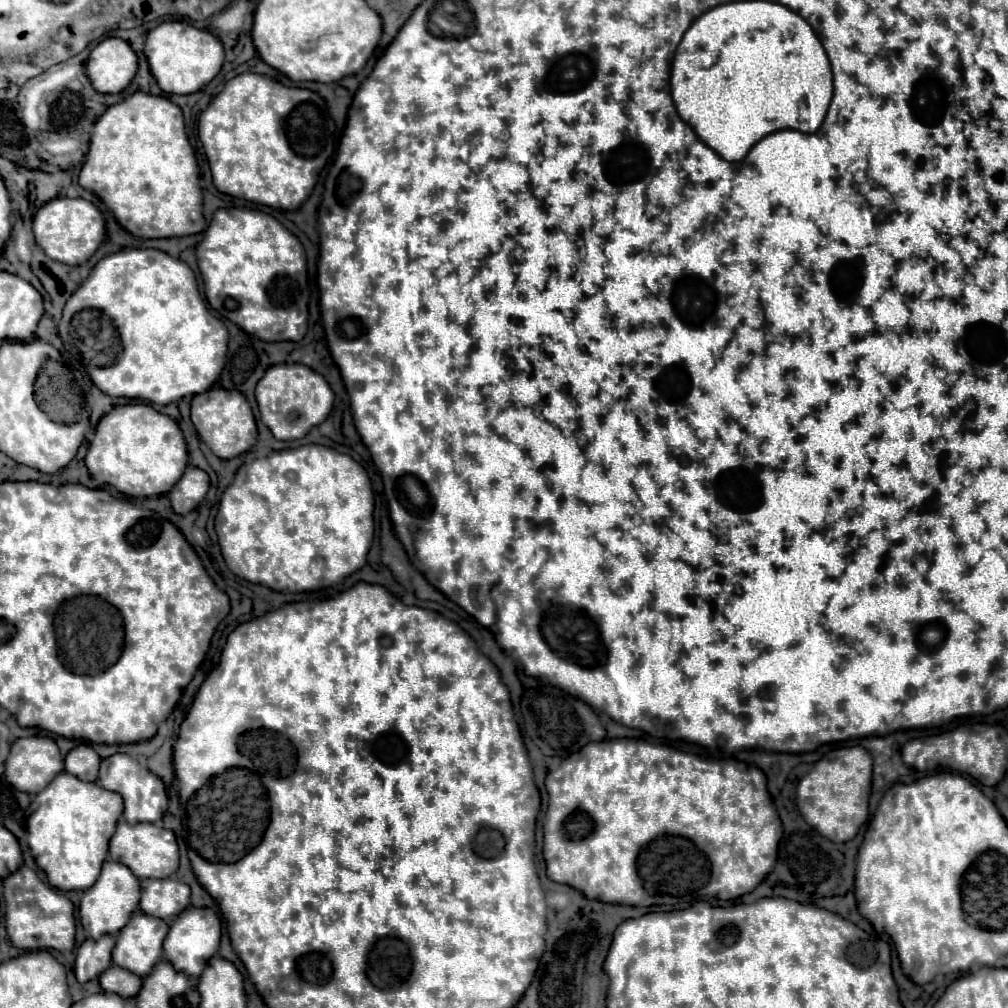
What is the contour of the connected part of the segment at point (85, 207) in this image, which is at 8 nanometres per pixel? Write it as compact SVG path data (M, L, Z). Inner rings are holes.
M53 198L49 200L33 220L33 232L37 244L43 248L43 252L57 262L79 266L87 262L95 250L99 248L103 236L105 236L105 222L99 212L99 208L83 198Z

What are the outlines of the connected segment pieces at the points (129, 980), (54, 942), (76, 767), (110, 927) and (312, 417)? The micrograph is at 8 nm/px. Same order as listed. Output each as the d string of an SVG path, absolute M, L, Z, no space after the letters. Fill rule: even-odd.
M111 966L109 970L105 970L99 976L99 982L101 982L105 992L115 992L115 994L119 994L123 998L133 998L141 990L143 978L133 974L133 972L125 972L125 968Z
M27 866L19 868L15 874L7 876L3 880L5 886L5 920L7 920L7 934L13 942L13 946L21 950L41 950L41 948L53 948L59 952L67 952L75 946L75 916L73 916L73 902L57 894L51 886L47 886L43 880L37 878L33 870ZM39 938L45 938L39 946Z
M75 746L67 758L65 758L65 770L85 782L95 782L99 774L99 762L101 758L91 746Z
M107 860L103 864L99 880L89 890L85 890L81 896L79 914L81 914L81 924L87 932L87 936L91 936L91 938L101 938L103 934L115 936L129 922L129 916L137 908L139 898L141 898L141 886L139 886L137 876L133 876L133 872L129 872L129 868L125 868L125 864Z
M277 364L271 366L259 380L255 390L261 420L271 428L277 440L299 440L313 426L321 424L333 408L333 390L325 378L303 364Z

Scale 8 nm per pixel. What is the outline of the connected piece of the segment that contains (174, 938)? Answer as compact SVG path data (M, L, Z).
M189 906L171 924L169 936L165 938L165 948L163 950L165 950L167 960L179 972L185 972L187 976L195 976L197 978L203 972L203 968L209 962L209 958L217 954L219 942L221 942L221 920L219 920L219 916L211 908L201 908L199 910L195 906Z

